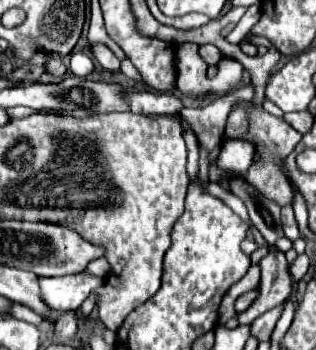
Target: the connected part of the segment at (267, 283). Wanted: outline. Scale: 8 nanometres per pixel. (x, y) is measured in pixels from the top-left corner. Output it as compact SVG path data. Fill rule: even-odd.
M270 252L262 258L260 270L260 296L258 300L242 314L238 314L240 324L250 324L270 308L282 304L286 298L290 298L294 290L294 282L290 282L290 272L286 270L288 262L282 252Z

